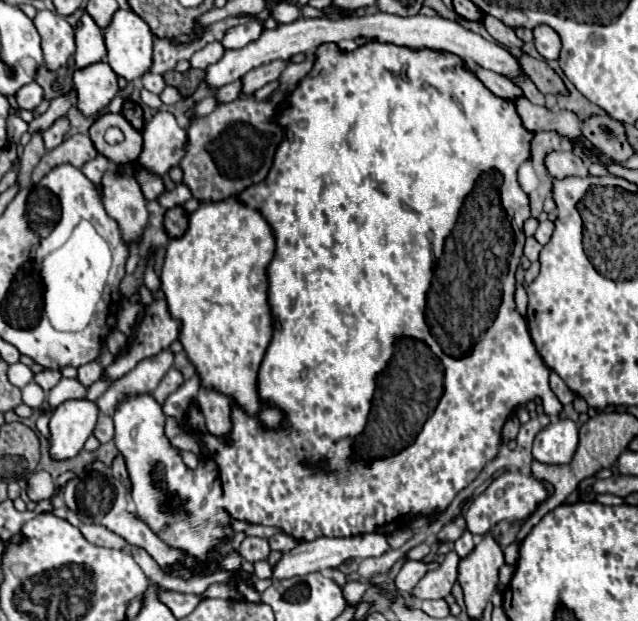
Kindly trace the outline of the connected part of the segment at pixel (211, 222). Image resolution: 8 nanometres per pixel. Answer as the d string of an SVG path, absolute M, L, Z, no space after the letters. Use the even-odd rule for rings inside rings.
M236 199L202 203L192 215L186 233L172 239L166 249L166 259L162 267L162 291L168 303L168 311L174 319L182 323L180 343L188 355L188 361L196 367L200 385L226 395L244 413L256 417L264 429L280 429L284 423L284 413L278 407L266 405L258 395L258 369L264 359L266 347L272 339L272 313L268 305L268 277L266 267L274 255L274 235L266 219L242 205Z

